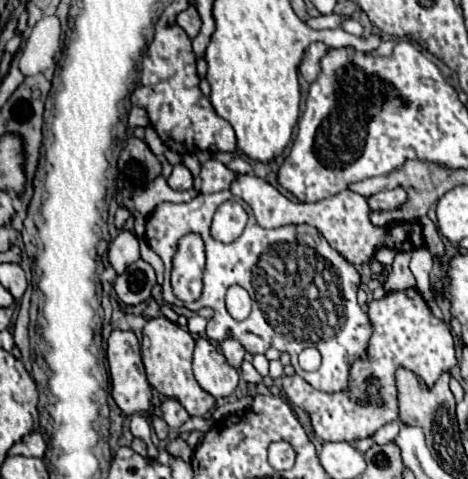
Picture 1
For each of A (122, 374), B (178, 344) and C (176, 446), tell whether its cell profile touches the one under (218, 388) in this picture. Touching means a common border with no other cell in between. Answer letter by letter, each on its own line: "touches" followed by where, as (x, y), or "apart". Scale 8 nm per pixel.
A: apart
B: touches (194, 375)
C: apart

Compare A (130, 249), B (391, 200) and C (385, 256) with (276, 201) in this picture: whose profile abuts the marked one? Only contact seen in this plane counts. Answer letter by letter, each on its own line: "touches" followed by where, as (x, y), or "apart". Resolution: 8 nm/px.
A: apart
B: touches (367, 205)
C: touches (387, 245)

